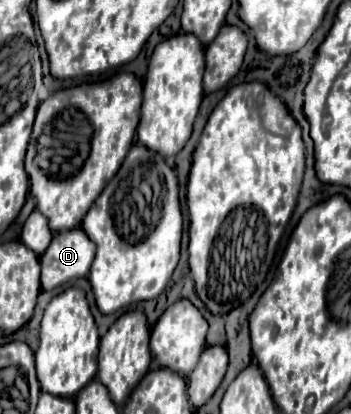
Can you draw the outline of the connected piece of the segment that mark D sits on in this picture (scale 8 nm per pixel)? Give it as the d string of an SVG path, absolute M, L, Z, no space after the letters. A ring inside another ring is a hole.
M80 227L60 231L52 237L48 249L40 255L42 289L54 289L72 279L84 277L92 265L96 245Z

